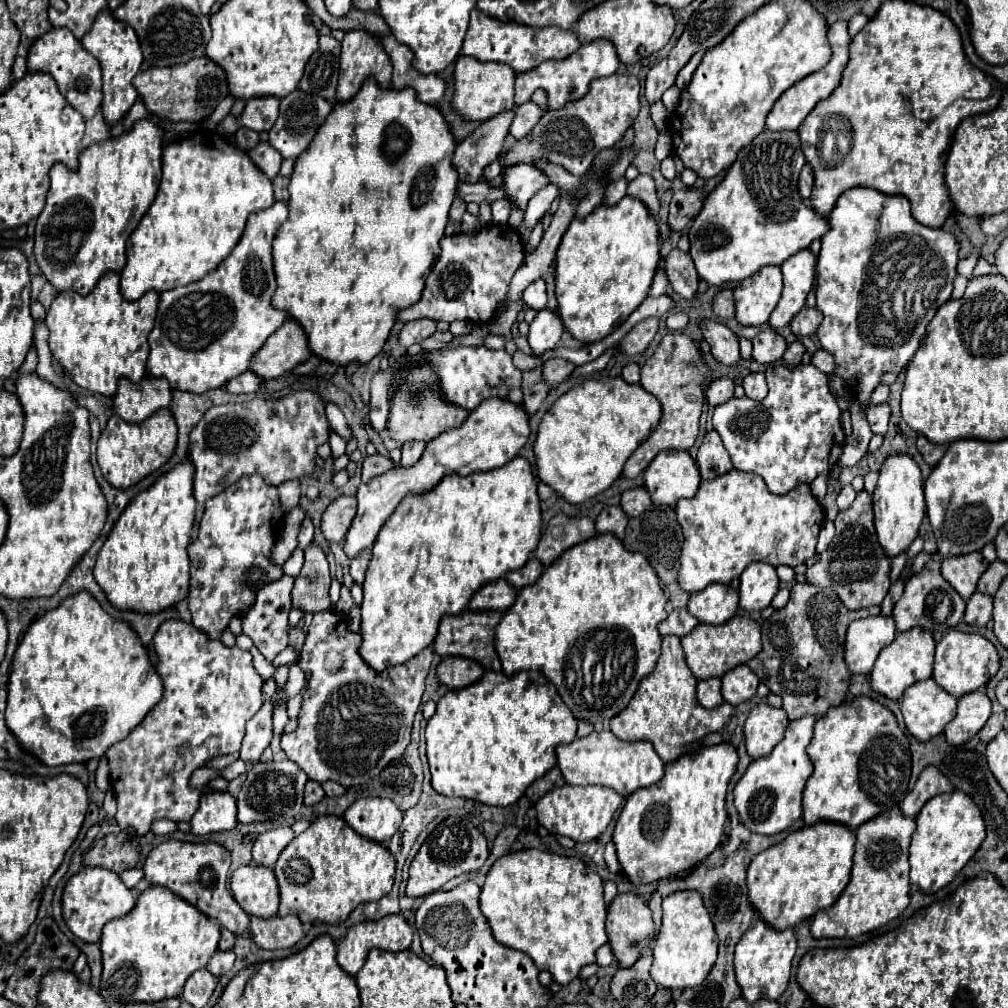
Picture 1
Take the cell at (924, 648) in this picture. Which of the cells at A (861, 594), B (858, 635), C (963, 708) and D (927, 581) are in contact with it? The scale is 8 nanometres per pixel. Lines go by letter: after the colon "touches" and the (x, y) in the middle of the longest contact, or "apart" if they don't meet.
A: apart
B: touches (880, 652)
C: apart
D: touches (915, 627)

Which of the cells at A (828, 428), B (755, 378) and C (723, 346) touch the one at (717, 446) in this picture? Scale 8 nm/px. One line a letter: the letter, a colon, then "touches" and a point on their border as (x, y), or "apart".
A: touches (724, 447)
B: apart
C: apart

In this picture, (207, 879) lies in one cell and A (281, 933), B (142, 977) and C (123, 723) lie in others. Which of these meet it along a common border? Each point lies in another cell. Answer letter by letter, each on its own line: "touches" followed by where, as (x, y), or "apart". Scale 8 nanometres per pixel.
A: touches (248, 926)
B: touches (188, 903)
C: apart

